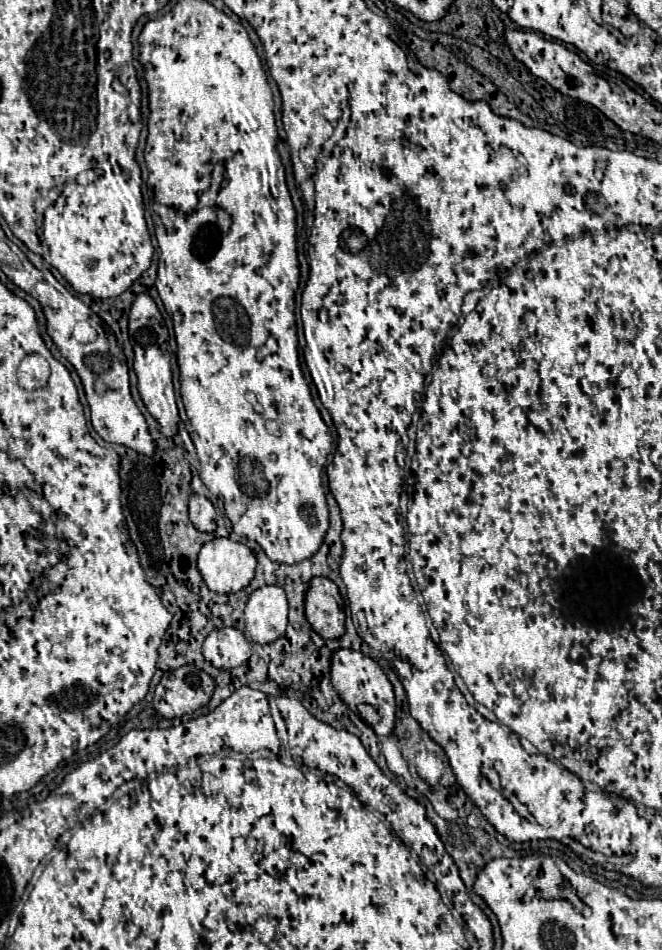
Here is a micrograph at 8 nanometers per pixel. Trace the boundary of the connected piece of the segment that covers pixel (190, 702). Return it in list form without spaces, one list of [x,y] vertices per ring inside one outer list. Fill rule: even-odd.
[[[181,666],[177,670],[165,674],[155,688],[153,708],[163,718],[177,718],[185,714],[193,714],[203,708],[215,688],[213,678],[197,666]]]

